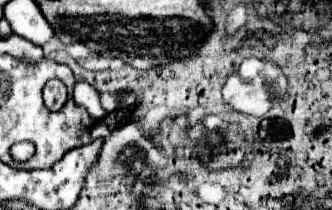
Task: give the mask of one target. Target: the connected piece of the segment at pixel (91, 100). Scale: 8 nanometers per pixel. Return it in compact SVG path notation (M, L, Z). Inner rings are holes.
M79 80L73 88L73 98L75 98L75 104L85 108L87 114L93 118L93 120L101 120L107 112L101 108L101 100L99 100L99 92L85 80Z

